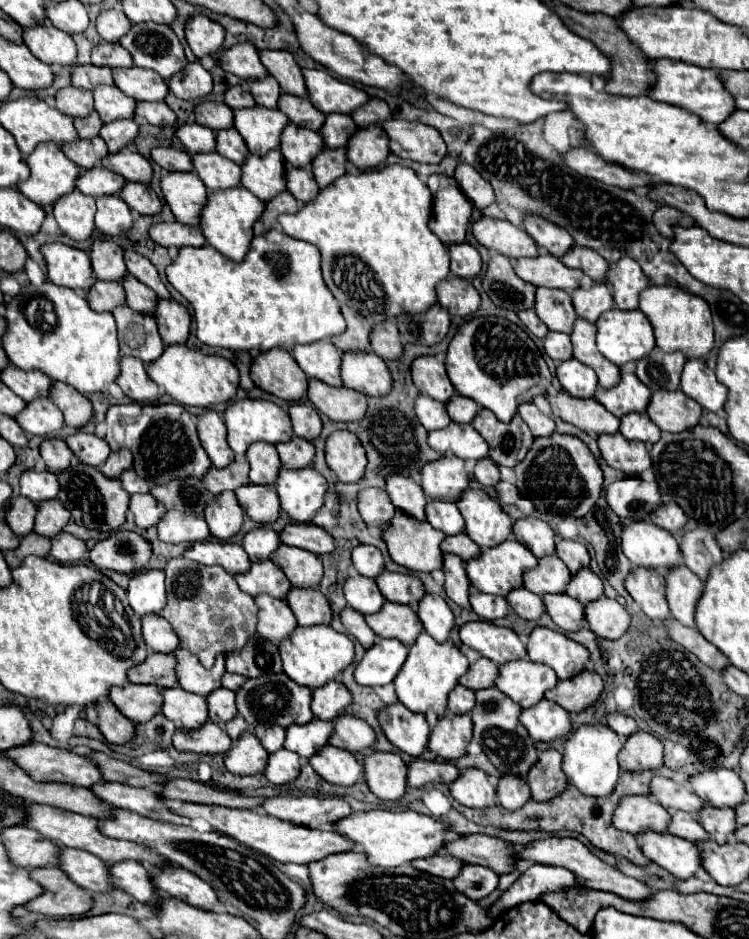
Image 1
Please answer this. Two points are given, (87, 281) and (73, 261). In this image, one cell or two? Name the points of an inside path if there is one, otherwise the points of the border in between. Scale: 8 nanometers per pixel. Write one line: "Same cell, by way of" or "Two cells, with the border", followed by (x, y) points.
Same cell, by way of (80, 272)

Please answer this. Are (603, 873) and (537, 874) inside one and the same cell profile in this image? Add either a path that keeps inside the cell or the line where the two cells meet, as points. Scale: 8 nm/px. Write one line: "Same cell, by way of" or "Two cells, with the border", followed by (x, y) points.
Two cells, with the border (533, 864), (567, 868), (576, 876), (577, 882), (585, 888)

